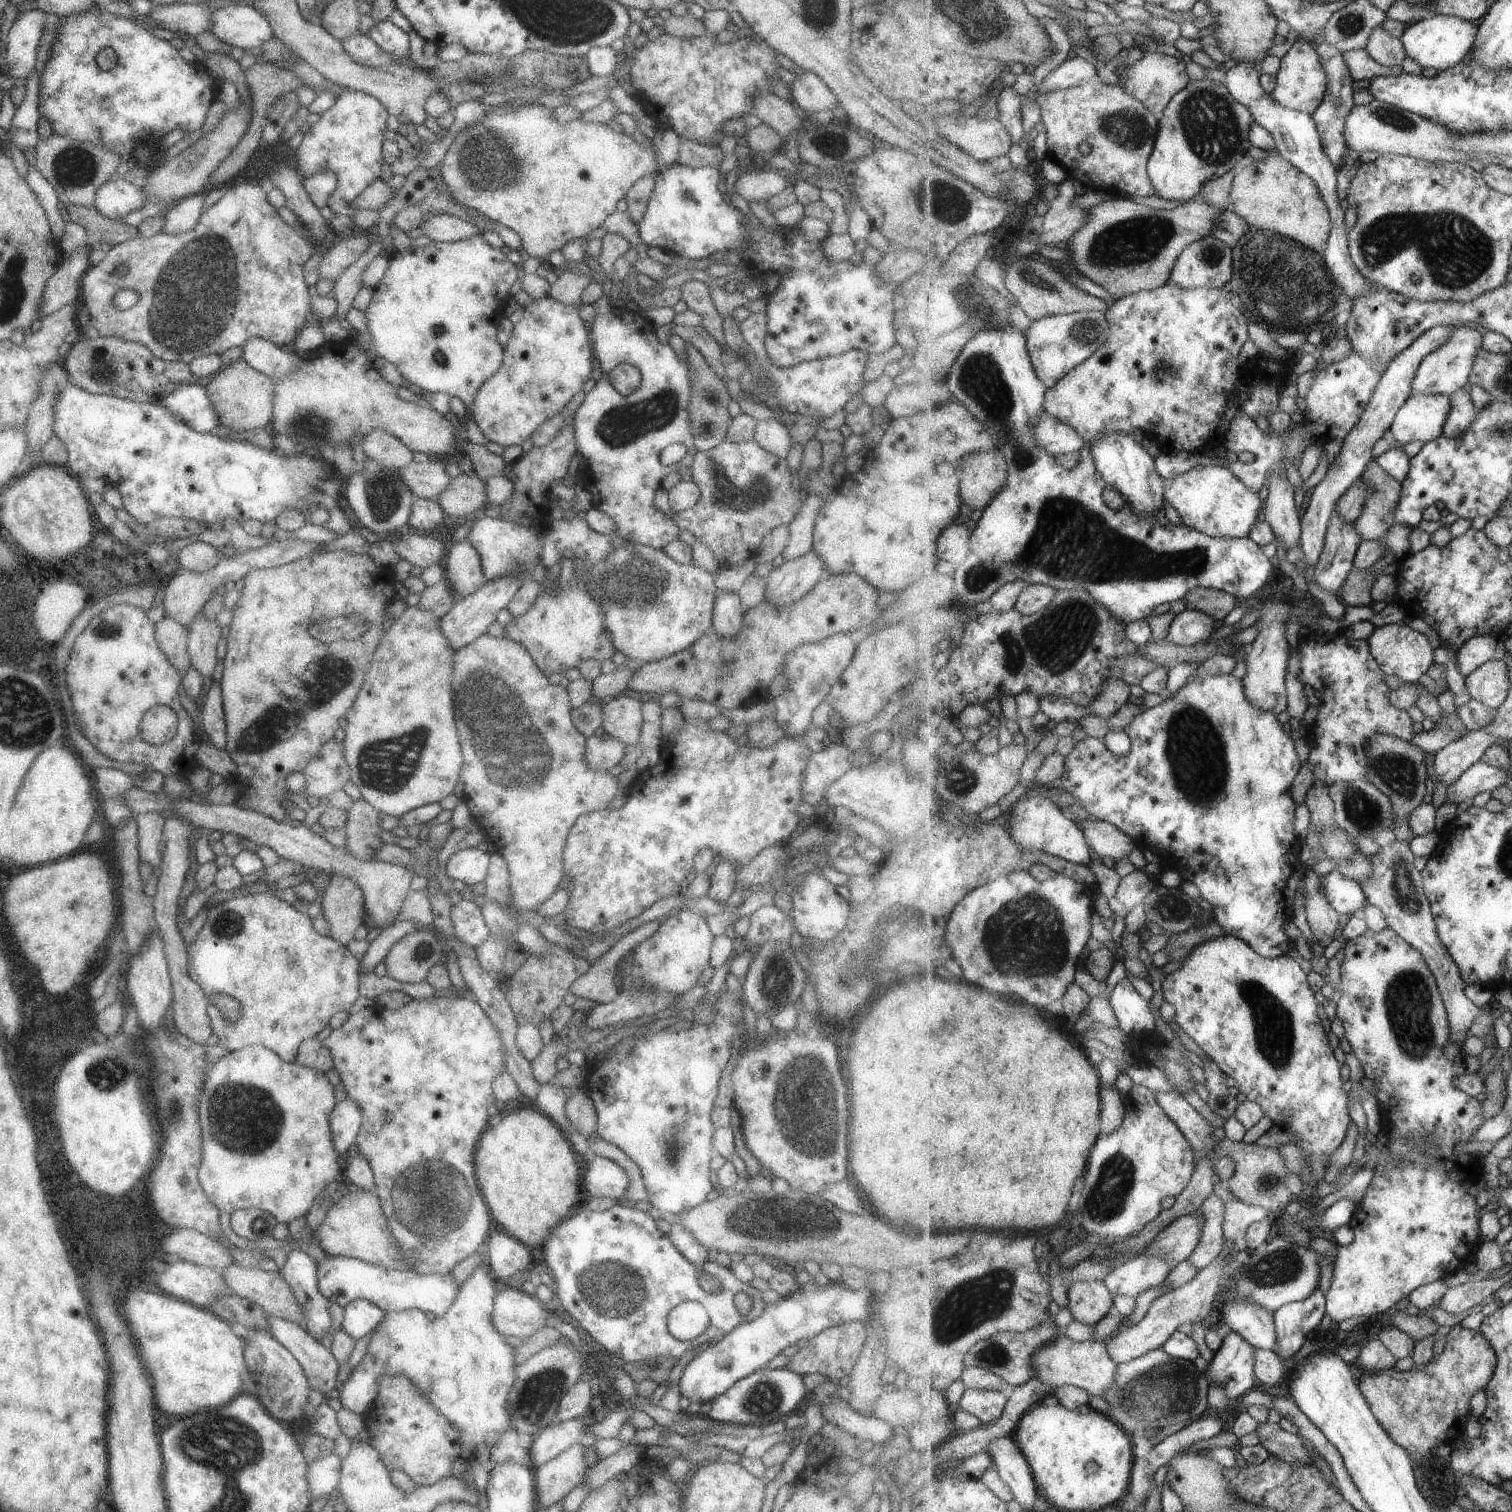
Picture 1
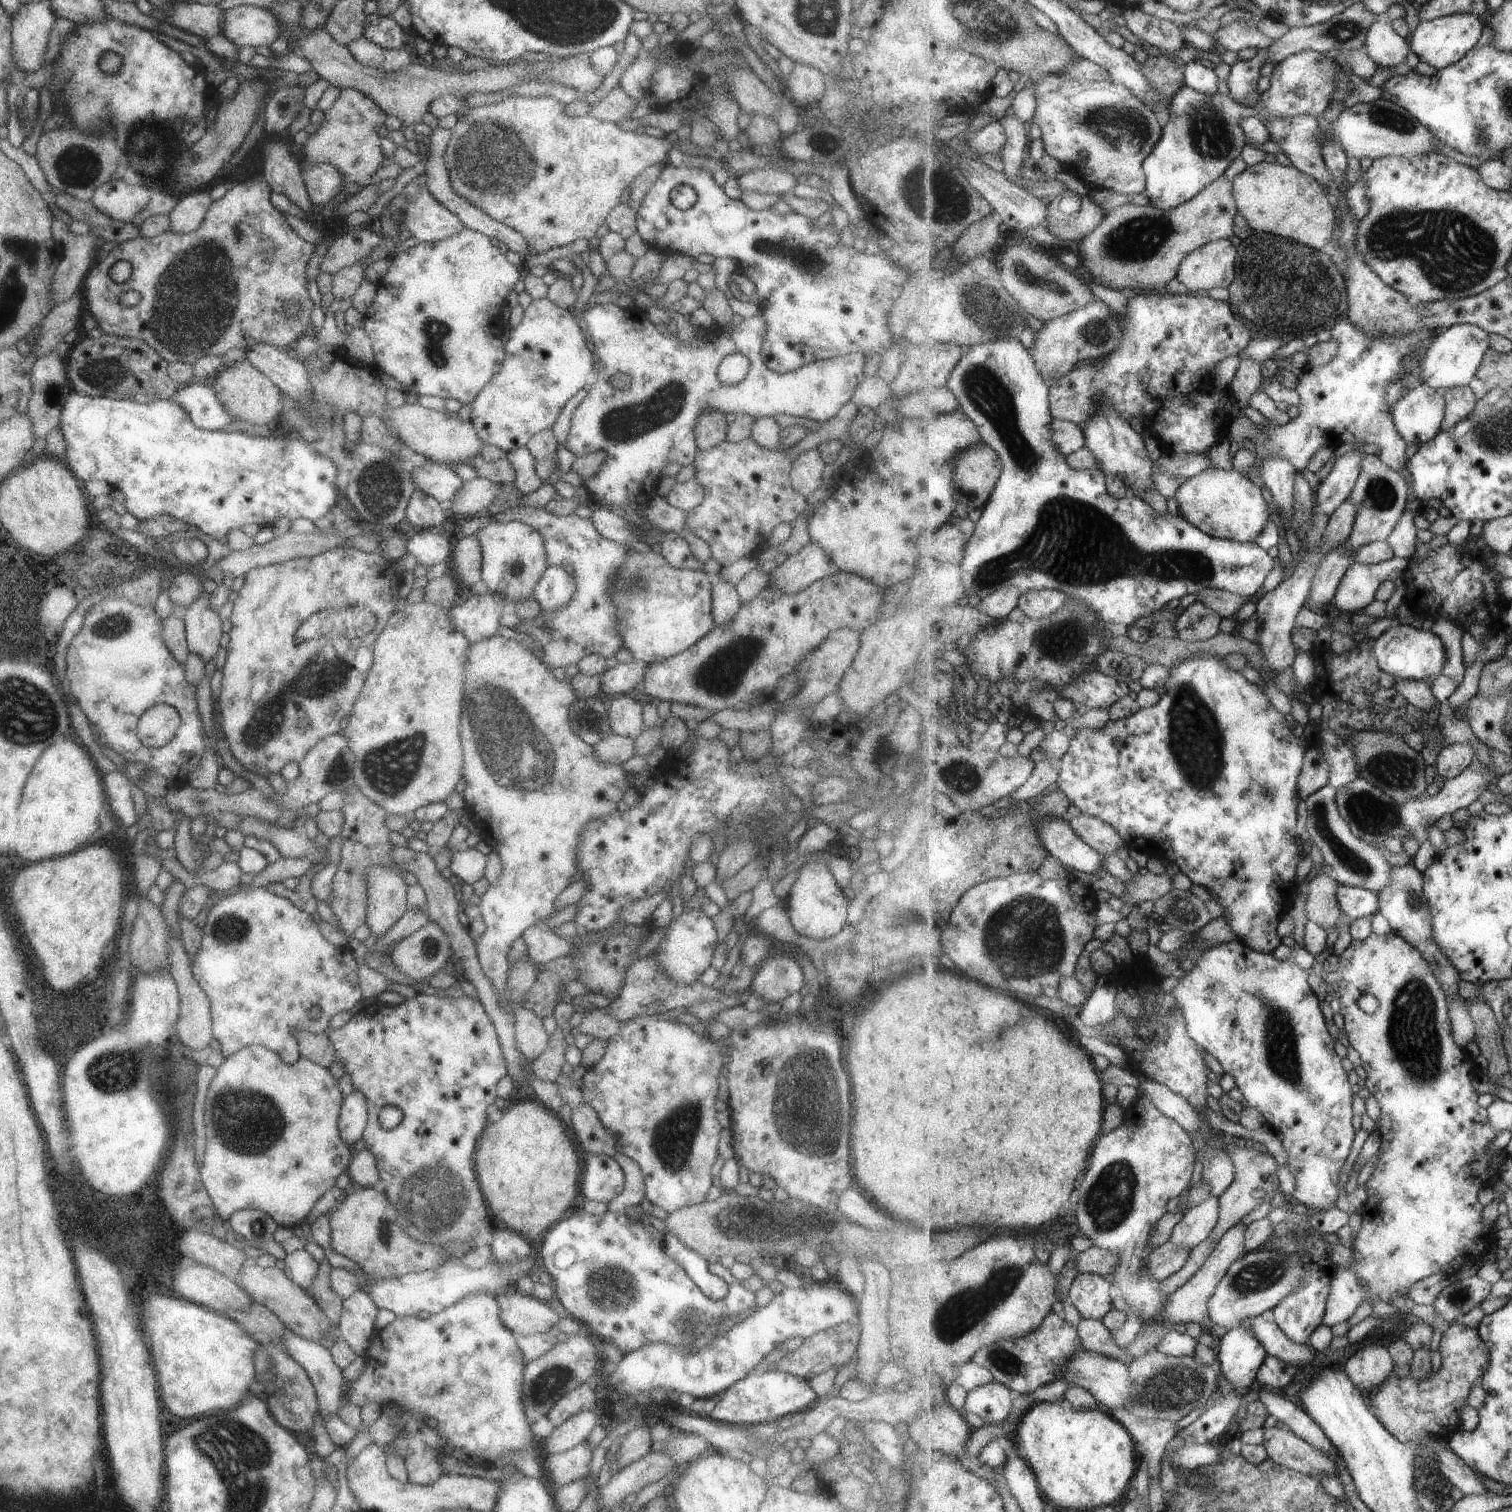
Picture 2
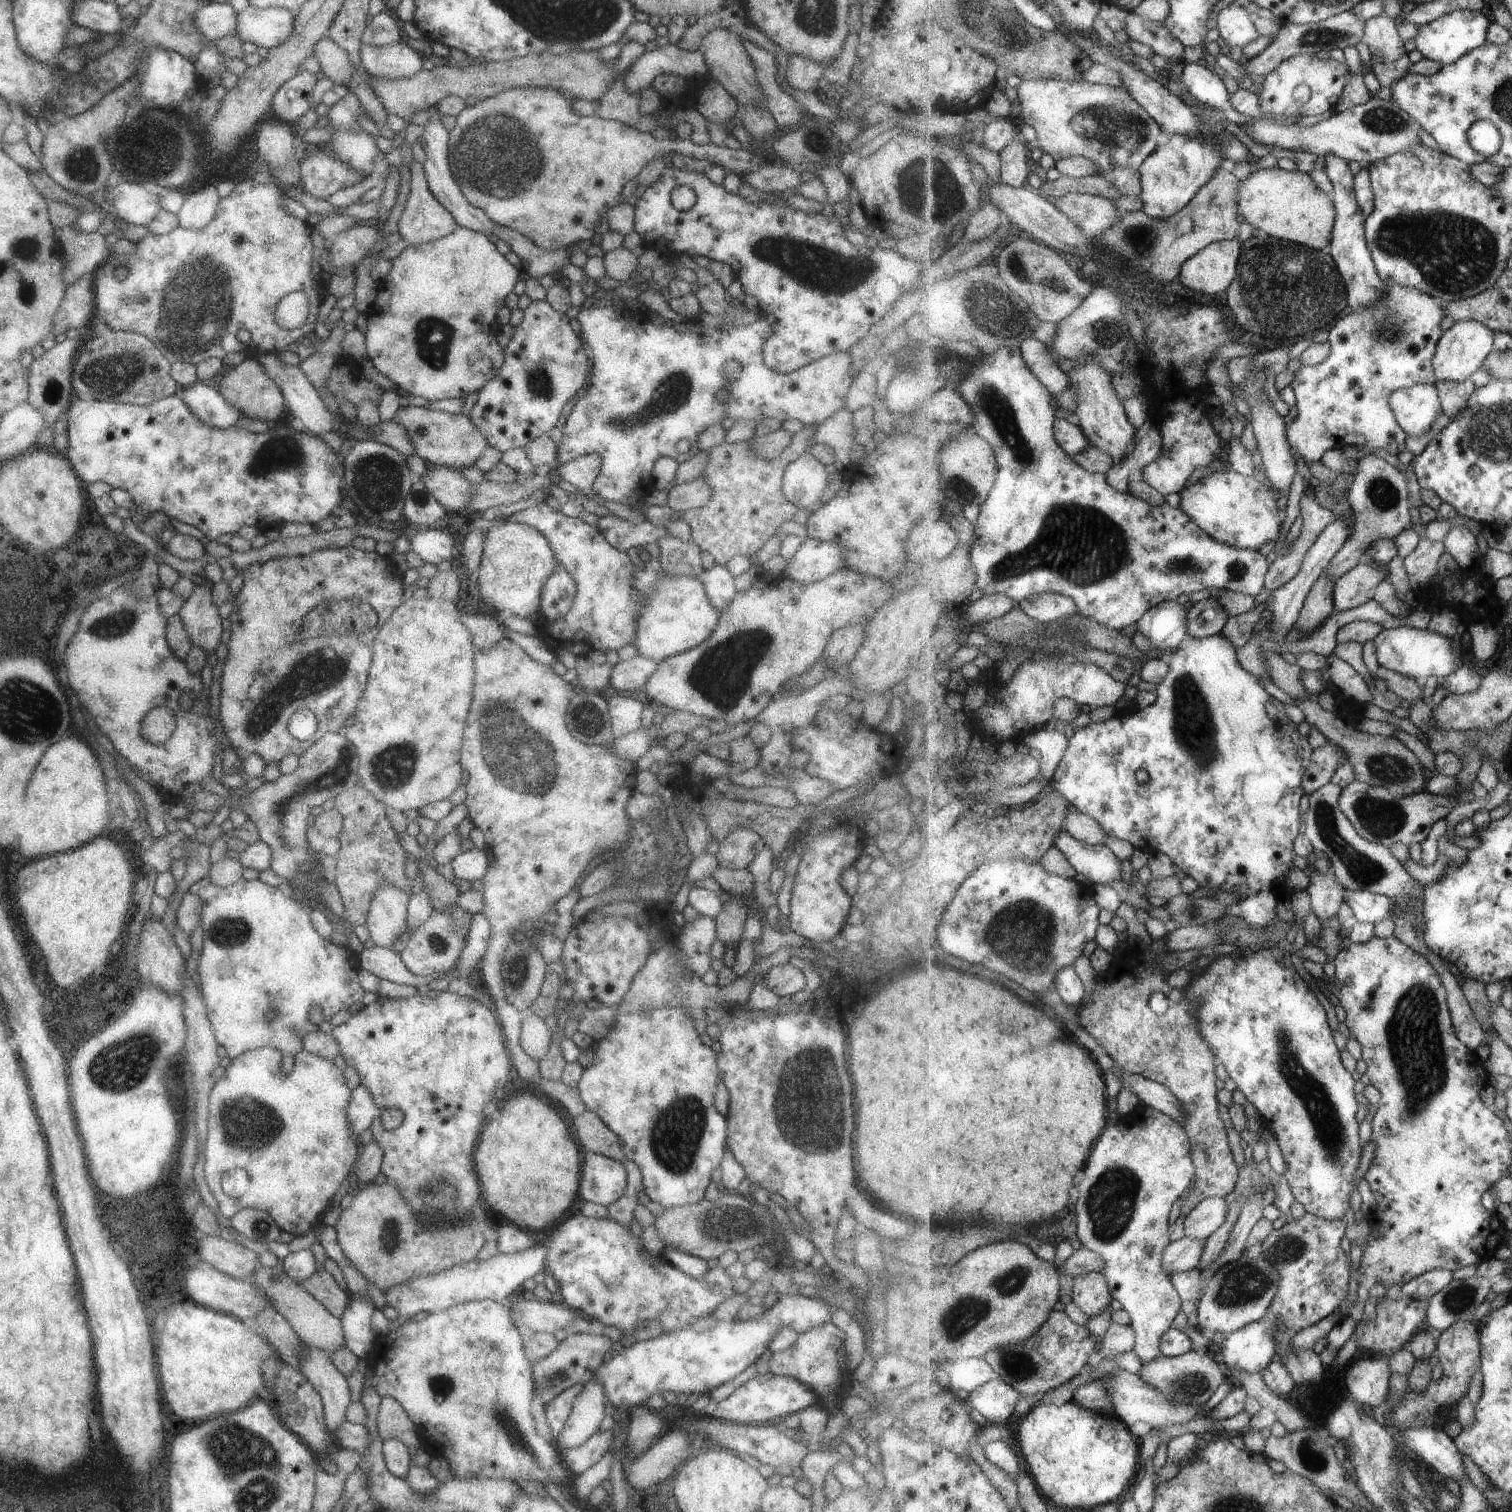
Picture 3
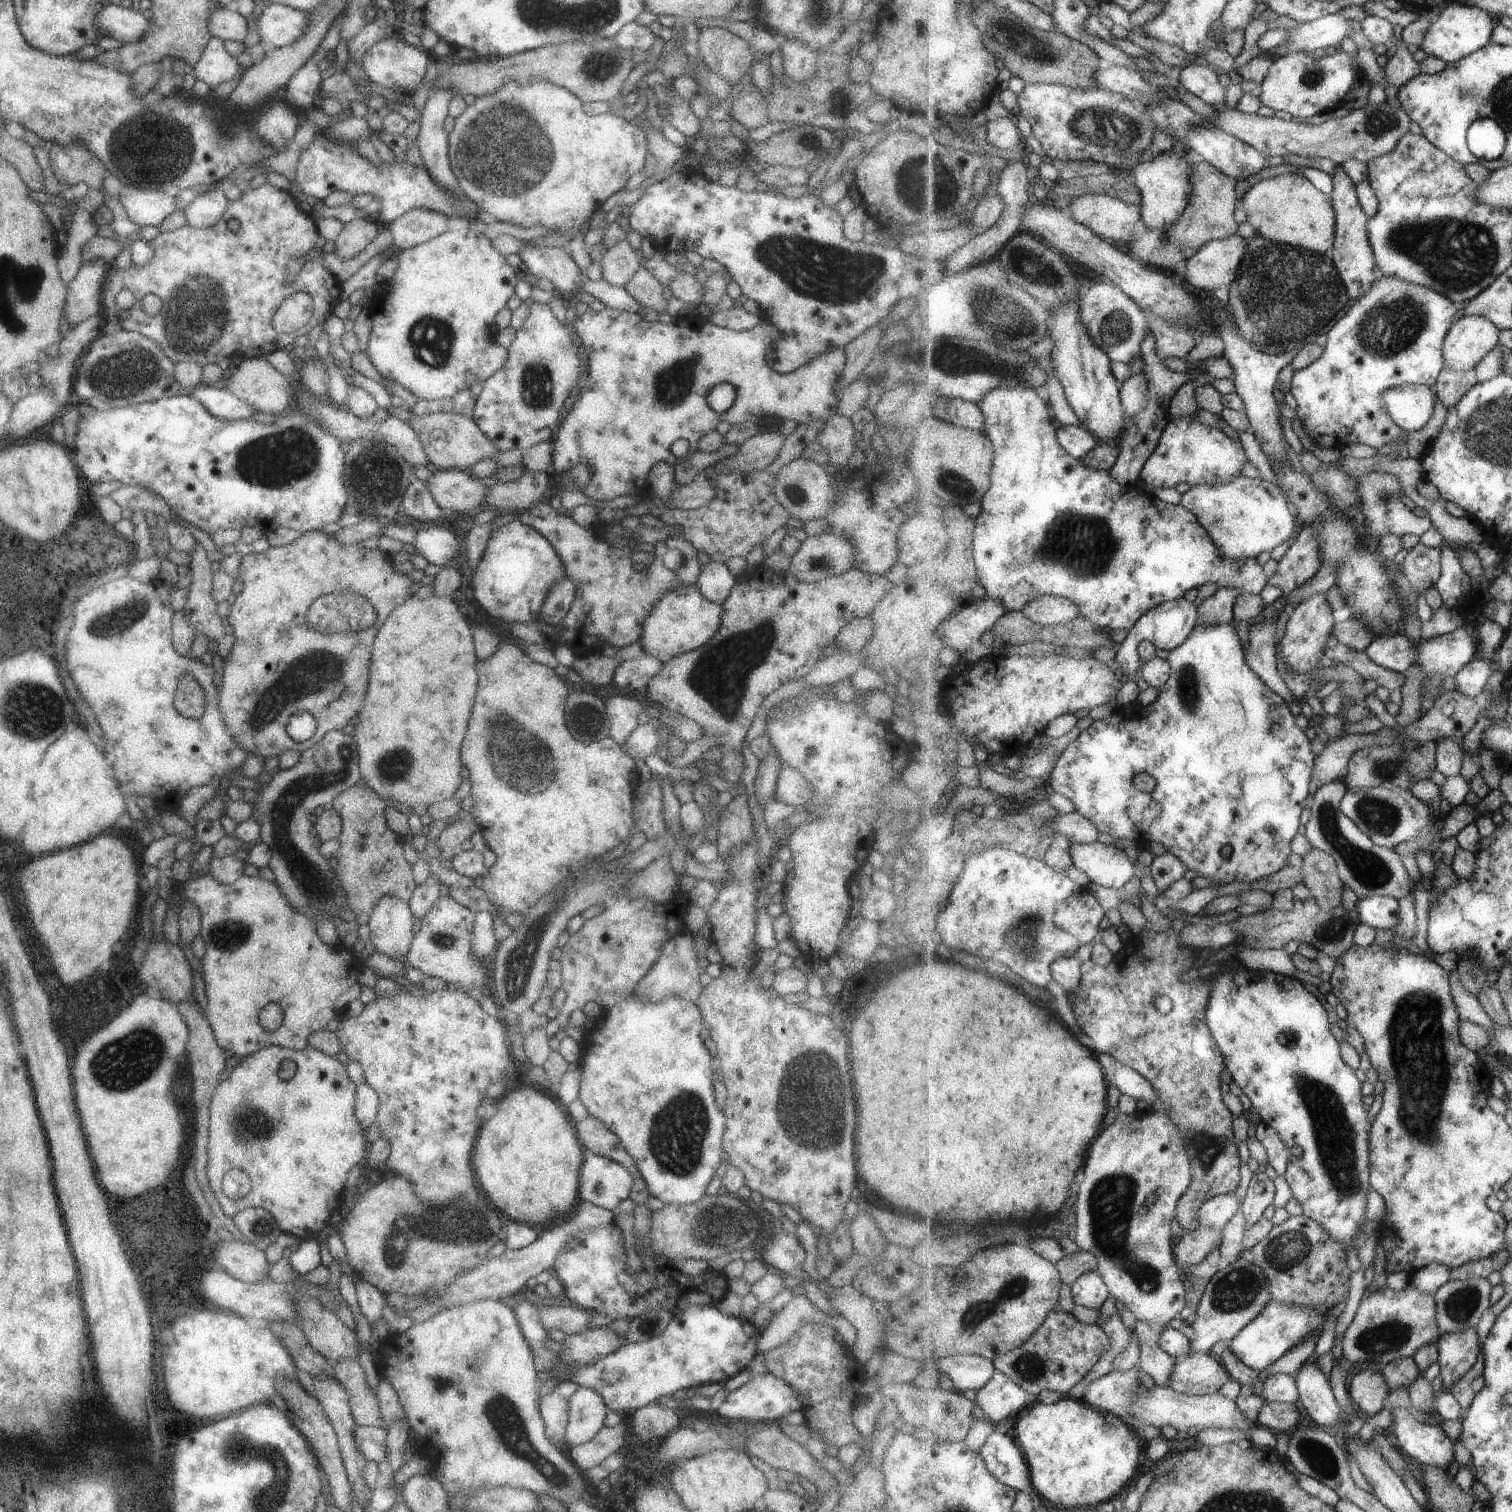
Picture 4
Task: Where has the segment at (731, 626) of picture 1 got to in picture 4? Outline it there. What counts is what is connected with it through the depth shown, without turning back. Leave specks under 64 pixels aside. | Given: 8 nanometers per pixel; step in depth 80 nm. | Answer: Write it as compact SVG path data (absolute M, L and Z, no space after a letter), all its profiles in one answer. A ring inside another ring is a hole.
M709 560L700 568L694 585L706 600L722 604L737 578L733 577L727 566L721 562Z

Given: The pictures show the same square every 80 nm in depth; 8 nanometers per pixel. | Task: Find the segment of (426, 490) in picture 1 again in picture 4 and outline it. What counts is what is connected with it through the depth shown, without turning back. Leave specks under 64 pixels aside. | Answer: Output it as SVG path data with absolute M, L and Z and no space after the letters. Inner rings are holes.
M433 469L426 486L439 509L474 515L486 508L483 496L487 488L467 471Z

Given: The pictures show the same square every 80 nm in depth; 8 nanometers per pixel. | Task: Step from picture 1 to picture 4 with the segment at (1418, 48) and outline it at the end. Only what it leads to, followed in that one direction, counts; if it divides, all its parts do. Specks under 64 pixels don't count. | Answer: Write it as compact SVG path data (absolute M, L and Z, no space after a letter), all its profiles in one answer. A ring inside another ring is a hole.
M1449 4L1433 22L1421 46L1428 56L1440 58L1443 62L1453 64L1473 54L1476 50L1492 42L1493 31L1498 21L1488 11L1471 5Z

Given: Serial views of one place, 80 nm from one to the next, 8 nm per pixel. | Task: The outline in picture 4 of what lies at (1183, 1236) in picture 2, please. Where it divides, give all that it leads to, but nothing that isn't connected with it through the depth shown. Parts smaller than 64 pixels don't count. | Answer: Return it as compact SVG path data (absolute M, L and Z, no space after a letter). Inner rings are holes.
M1234 1193L1228 1195L1217 1195L1210 1198L1200 1208L1199 1227L1221 1230L1229 1224L1229 1220L1242 1208L1241 1202L1237 1200Z

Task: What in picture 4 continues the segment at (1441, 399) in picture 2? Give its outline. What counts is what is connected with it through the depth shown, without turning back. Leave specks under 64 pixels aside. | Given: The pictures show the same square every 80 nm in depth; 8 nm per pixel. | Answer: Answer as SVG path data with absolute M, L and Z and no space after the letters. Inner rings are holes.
M1399 385L1386 390L1382 401L1393 420L1407 433L1420 431L1431 420L1437 393L1425 385Z

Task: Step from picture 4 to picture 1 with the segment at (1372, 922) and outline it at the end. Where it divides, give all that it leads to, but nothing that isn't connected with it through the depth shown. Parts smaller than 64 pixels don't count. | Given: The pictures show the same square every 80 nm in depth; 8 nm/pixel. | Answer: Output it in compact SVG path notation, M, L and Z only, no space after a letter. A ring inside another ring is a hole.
M1334 869L1320 876L1320 887L1326 900L1339 914L1361 914L1367 895L1357 881Z

